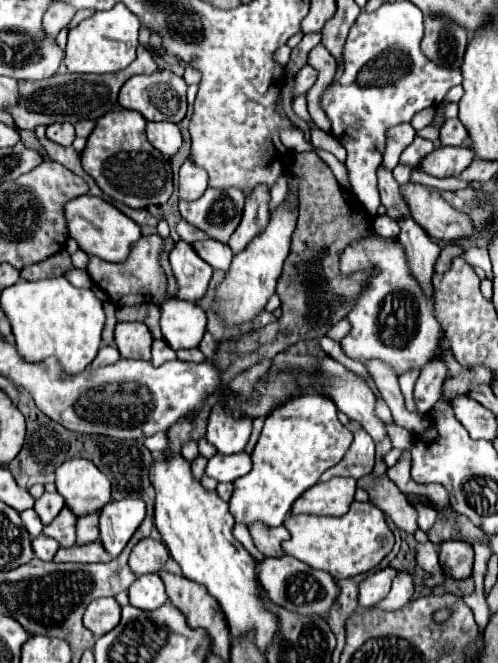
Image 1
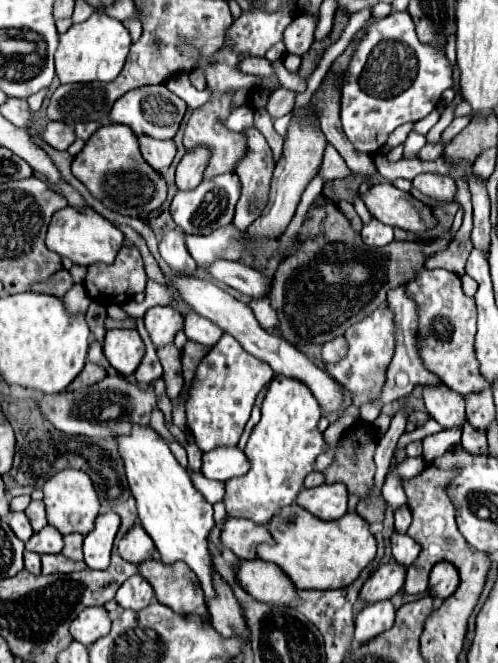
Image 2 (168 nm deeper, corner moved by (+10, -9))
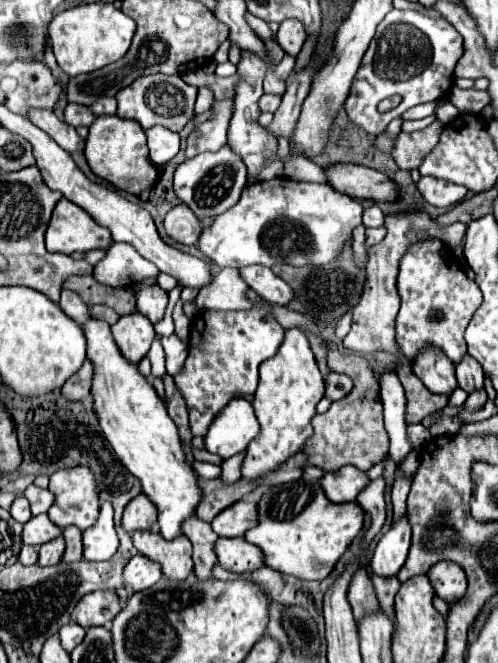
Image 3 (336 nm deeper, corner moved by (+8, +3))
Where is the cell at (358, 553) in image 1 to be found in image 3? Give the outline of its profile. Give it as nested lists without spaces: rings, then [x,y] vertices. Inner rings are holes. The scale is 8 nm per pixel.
[[[297,480],[289,484],[275,484],[267,492],[263,492],[263,496],[259,498],[259,524],[245,534],[245,540],[263,550],[265,564],[269,568],[283,574],[291,574],[299,580],[323,580],[333,572],[339,558],[347,552],[355,536],[361,532],[363,520],[365,512],[363,508],[359,508],[357,502],[333,504],[325,498],[317,482]]]

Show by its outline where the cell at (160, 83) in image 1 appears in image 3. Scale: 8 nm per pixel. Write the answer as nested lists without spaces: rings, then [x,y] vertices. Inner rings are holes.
[[[153,74],[153,76],[137,78],[133,84],[123,88],[115,98],[117,98],[119,118],[137,120],[143,126],[143,130],[149,130],[153,126],[165,126],[173,132],[181,132],[185,124],[193,118],[193,104],[197,98],[197,88],[185,84],[179,74],[175,76]]]

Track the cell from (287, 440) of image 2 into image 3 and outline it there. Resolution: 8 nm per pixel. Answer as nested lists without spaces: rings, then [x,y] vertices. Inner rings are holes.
[[[289,328],[277,356],[265,360],[259,368],[259,386],[255,392],[253,408],[261,424],[261,434],[247,446],[241,464],[241,478],[255,484],[263,476],[275,472],[293,454],[301,452],[307,438],[313,436],[311,418],[317,414],[315,406],[325,396],[325,382],[317,368],[315,356],[309,348],[305,334],[299,328]]]

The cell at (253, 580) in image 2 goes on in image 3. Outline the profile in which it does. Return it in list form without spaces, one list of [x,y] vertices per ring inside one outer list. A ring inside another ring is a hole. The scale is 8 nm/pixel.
[[[221,538],[215,544],[215,554],[219,564],[235,574],[251,574],[263,568],[263,552],[255,548],[245,538]]]

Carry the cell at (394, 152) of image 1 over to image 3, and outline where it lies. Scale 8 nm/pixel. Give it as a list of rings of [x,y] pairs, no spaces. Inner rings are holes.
[[[435,102],[431,104],[421,104],[421,106],[415,106],[415,108],[409,108],[401,120],[419,120],[419,118],[425,118],[425,116],[431,116],[435,112]]]

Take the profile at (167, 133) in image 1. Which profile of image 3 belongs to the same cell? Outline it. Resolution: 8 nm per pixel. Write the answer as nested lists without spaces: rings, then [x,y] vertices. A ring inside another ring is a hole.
[[[149,128],[145,134],[147,134],[147,146],[153,164],[163,166],[179,152],[179,134],[167,128]]]

